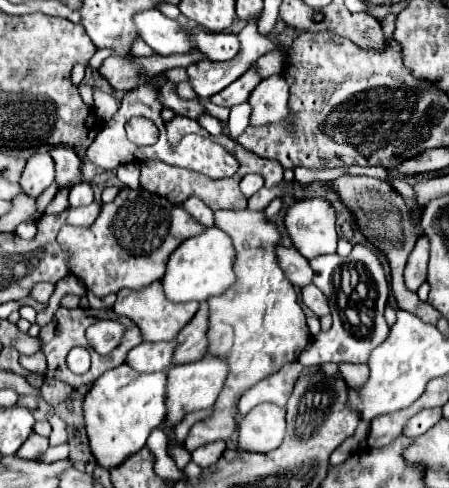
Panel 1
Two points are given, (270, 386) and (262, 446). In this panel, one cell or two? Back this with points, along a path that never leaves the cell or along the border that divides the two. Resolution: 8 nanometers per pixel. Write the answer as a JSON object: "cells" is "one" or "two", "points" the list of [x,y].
{"cells":"two","points":[[241,415],[247,414],[251,409],[253,409],[253,407],[259,406],[263,403],[272,403],[275,404],[277,407],[285,408]]}

